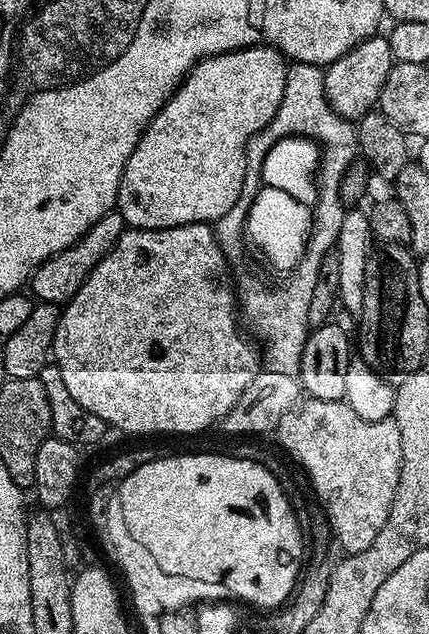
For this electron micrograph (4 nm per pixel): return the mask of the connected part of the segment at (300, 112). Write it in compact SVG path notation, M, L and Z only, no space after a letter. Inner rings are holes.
M304 62L290 63L287 67L285 91L282 92L281 104L278 106L275 121L261 132L257 132L249 140L245 152L245 184L241 184L241 196L237 196L237 204L233 204L227 213L226 221L246 223L247 213L254 202L261 187L260 174L262 164L259 163L259 154L266 154L278 141L289 136L308 137L311 141L322 146L324 142L335 142L335 150L347 150L347 146L339 146L339 142L350 142L356 145L356 129L346 118L338 113L327 102L324 96L324 69Z

